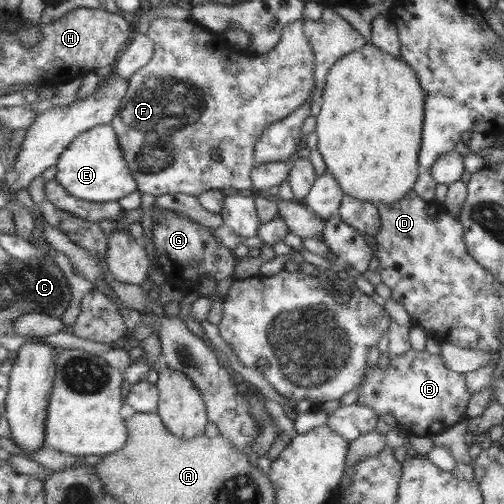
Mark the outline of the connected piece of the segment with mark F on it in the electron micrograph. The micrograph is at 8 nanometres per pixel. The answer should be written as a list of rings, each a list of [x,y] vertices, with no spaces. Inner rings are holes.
[[[168,16],[166,18],[157,17],[150,23],[147,35],[155,41],[155,56],[151,58],[151,62],[147,66],[137,70],[129,79],[127,95],[122,101],[118,117],[113,119],[112,123],[120,137],[120,146],[125,153],[125,160],[128,161],[133,176],[139,183],[139,191],[155,197],[161,196],[161,194],[177,194],[177,192],[196,197],[201,192],[212,189],[224,189],[234,193],[252,193],[251,168],[255,165],[255,145],[256,141],[260,139],[261,132],[268,125],[288,116],[295,108],[304,104],[313,90],[313,54],[303,34],[301,21],[289,22],[280,32],[279,40],[273,45],[273,49],[265,55],[255,55],[255,53],[249,53],[235,45],[230,45],[222,33],[210,31],[191,18],[176,20]],[[211,150],[219,151],[220,160],[218,162],[211,161]]]

